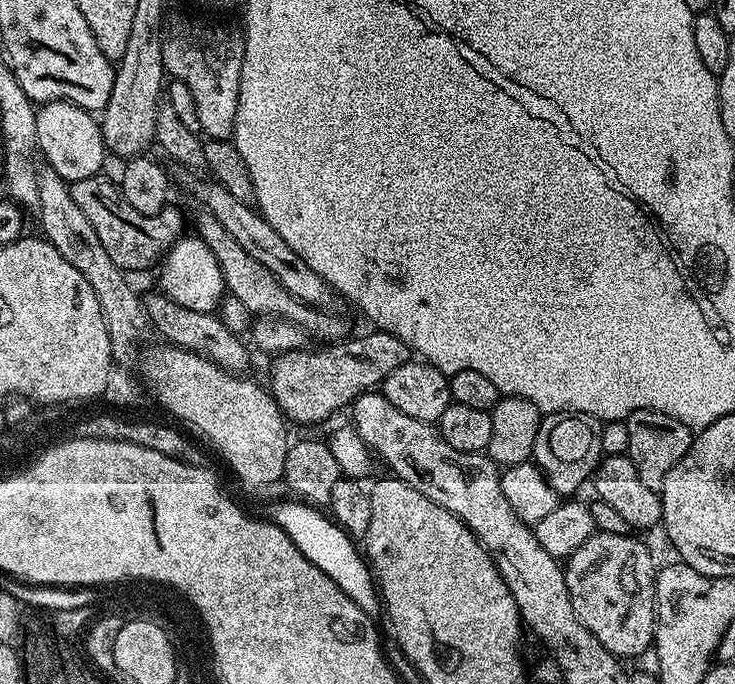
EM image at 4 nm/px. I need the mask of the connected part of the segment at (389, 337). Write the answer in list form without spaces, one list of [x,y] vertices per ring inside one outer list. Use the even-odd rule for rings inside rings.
[[[380,329],[370,331],[372,332],[364,336],[351,337],[340,343],[323,347],[326,348],[323,351],[303,348],[298,351],[279,353],[273,359],[275,362],[268,384],[273,400],[284,413],[287,421],[298,424],[316,424],[330,417],[336,410],[342,407],[345,409],[361,393],[371,391],[374,387],[381,385],[394,369],[411,359],[412,351],[401,339]]]

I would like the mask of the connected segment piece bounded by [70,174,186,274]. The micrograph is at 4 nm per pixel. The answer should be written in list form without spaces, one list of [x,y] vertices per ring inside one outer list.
[[[101,174],[71,181],[72,197],[78,204],[78,210],[82,210],[82,214],[86,214],[90,221],[90,226],[94,226],[114,266],[118,266],[126,274],[133,274],[132,272],[140,272],[151,264],[152,267],[159,265],[164,259],[164,253],[172,248],[172,243],[185,235],[183,214],[173,206],[166,206],[153,216],[138,214],[138,210],[134,210],[134,206],[124,200],[119,187],[113,181],[111,184],[106,176]]]

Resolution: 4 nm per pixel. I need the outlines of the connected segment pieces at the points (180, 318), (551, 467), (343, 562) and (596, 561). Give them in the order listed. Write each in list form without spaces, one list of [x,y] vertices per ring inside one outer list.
[[[159,290],[143,293],[142,303],[151,327],[155,331],[157,328],[168,339],[165,341],[169,345],[184,348],[187,352],[197,352],[207,360],[213,360],[219,368],[225,368],[227,372],[247,373],[249,345],[247,343],[244,345],[240,341],[243,339],[237,333],[226,330],[226,326],[222,326],[219,315],[186,310],[186,306],[178,306],[178,302],[174,302]]]
[[[550,412],[541,419],[538,438],[534,438],[532,460],[547,476],[550,486],[561,497],[568,498],[583,484],[591,481],[597,464],[602,459],[602,424],[585,412]]]
[[[301,500],[293,501],[276,503],[268,513],[269,519],[294,542],[308,561],[318,566],[365,614],[377,617],[382,610],[379,591],[367,561],[353,546],[353,539],[331,517],[320,513],[323,511],[317,507]]]
[[[595,531],[590,539],[578,549],[574,555],[567,557],[566,563],[563,565],[564,577],[566,578],[566,590],[570,594],[570,602],[574,602],[574,614],[578,614],[578,618],[582,622],[582,626],[586,626],[586,630],[590,630],[590,634],[594,634],[594,638],[598,638],[598,642],[602,642],[602,646],[606,651],[617,658],[625,658],[624,656],[640,656],[644,651],[653,647],[656,639],[656,574],[658,564],[652,561],[652,556],[648,553],[648,548],[640,540],[635,540],[632,534],[612,534]]]

